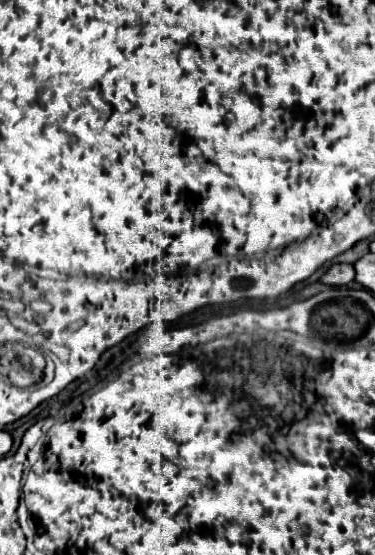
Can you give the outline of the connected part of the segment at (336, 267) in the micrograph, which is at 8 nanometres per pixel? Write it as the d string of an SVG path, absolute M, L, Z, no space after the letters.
M333 264L321 278L321 282L331 284L331 286L343 286L349 284L355 278L355 268L353 264Z

